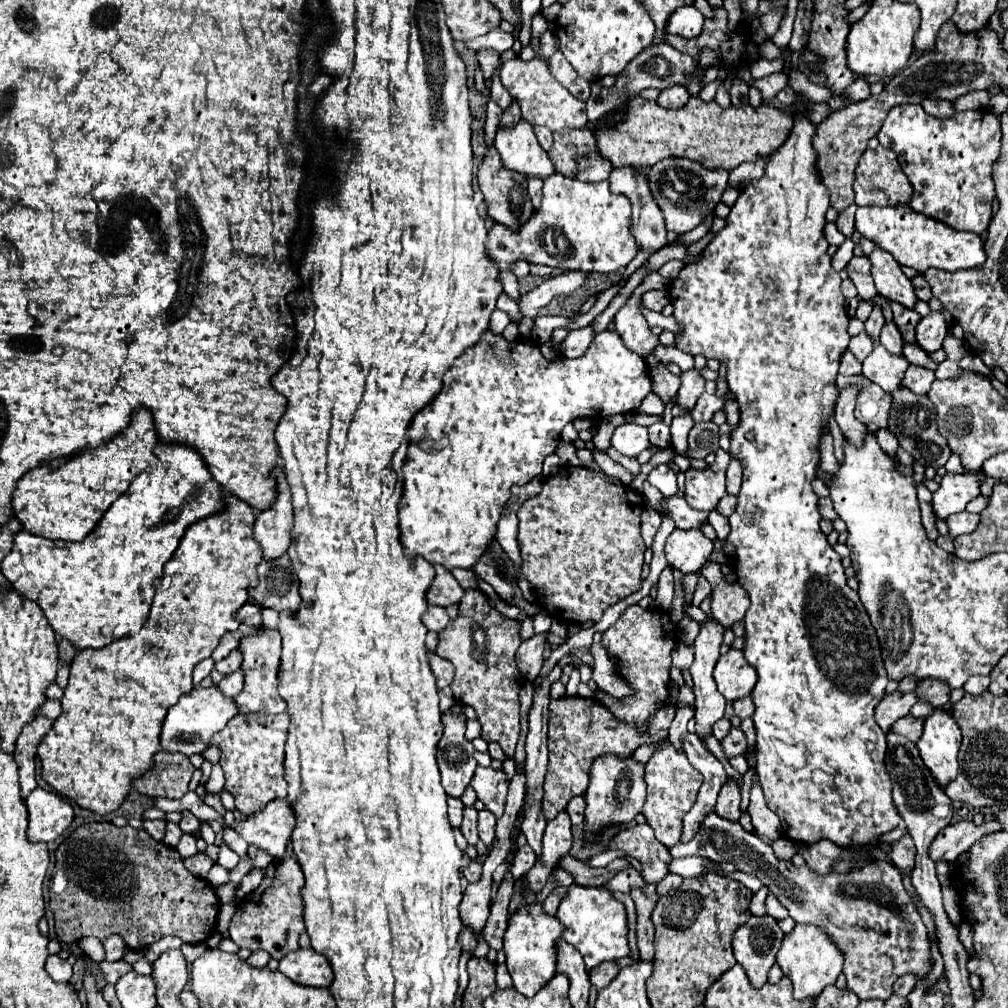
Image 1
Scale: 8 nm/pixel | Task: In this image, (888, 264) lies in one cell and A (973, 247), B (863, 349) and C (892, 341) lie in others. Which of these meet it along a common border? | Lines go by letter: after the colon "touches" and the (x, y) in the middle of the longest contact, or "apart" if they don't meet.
A: touches (889, 253)
B: apart
C: apart

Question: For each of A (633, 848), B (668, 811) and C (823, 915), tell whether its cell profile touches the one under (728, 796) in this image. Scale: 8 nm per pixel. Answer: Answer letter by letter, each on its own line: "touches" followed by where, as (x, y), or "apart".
A: apart
B: apart
C: touches (724, 818)

